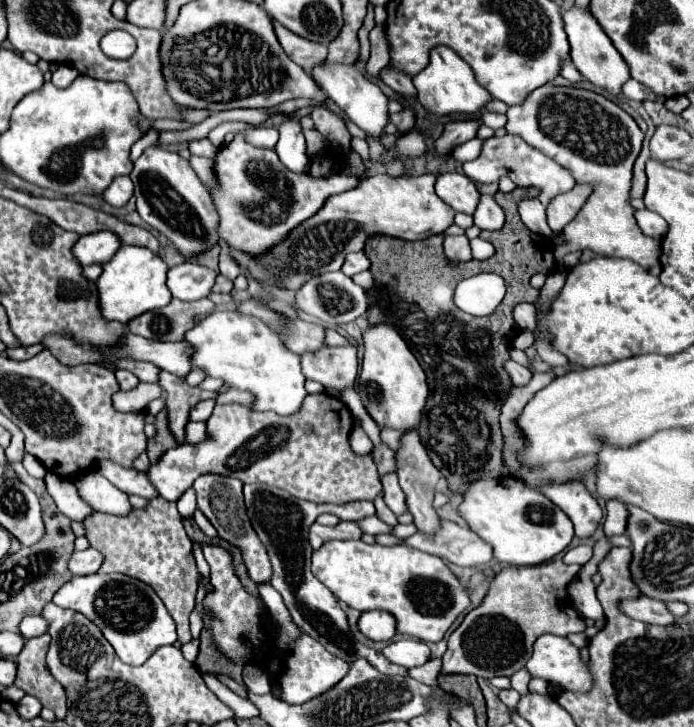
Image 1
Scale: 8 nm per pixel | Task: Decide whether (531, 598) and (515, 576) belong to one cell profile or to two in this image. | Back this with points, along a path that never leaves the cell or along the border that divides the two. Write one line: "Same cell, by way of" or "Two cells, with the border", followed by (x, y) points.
Same cell, by way of (532, 593)

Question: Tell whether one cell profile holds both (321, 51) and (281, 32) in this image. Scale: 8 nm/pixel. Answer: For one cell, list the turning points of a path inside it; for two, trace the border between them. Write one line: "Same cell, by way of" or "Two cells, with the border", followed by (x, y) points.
Same cell, by way of (301, 43)

